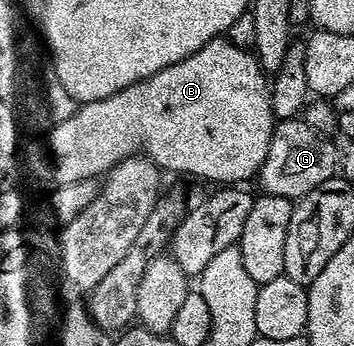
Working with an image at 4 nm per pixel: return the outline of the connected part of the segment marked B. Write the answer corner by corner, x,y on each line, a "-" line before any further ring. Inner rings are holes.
221,36
212,42
208,42
202,48
198,48
198,52
186,56
186,60
162,68
162,72
150,76
145,82
135,82
133,86
126,88
122,92
114,92
114,96
106,96
102,100
77,105
74,116
70,116
70,120
62,120
62,124
53,126
51,130
41,137
44,139
37,146
30,147
25,154
23,151
22,162
24,158
24,166
32,173
33,180
41,182
42,185
48,186
47,188
55,188
78,180
86,180
87,178
99,179
108,171
113,170
122,160
137,156
147,156
164,172
177,170
180,174
193,174
196,178
205,178
208,182
216,182
212,184
244,184
247,178
255,179
259,175
272,143
273,125
274,115
272,112
272,91
270,89
269,75
260,67
259,61
251,49
235,46
234,43
228,41
227,37

